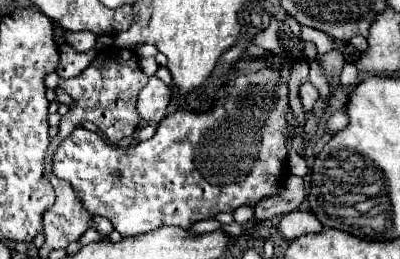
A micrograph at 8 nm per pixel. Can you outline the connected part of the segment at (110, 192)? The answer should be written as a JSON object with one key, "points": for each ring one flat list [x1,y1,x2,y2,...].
{"points":[[277,56,267,60,243,60,231,72,233,86,227,84,219,88,215,110,199,116,195,112,179,110,161,120,151,140,139,142,127,150,105,144,97,132,79,126,57,148,53,172,75,188,87,212,93,216,107,216,121,238,145,234,159,226,191,228,195,222,213,218,219,212,233,212,243,204,257,204,261,198,277,192,281,170,285,174,285,112,289,102,287,86,281,84,279,72,281,58]]}

